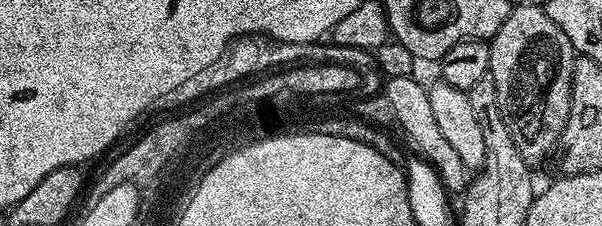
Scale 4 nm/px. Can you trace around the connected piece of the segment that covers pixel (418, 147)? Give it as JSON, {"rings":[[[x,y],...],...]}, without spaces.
{"rings":[[[391,77],[385,81],[385,96],[389,99],[393,107],[395,125],[397,129],[407,136],[407,141],[412,145],[414,156],[422,157],[437,171],[441,183],[447,188],[448,194],[466,194],[469,184],[469,171],[465,163],[461,163],[461,158],[457,156],[457,151],[445,139],[445,135],[439,130],[431,104],[429,104],[428,86],[422,85],[419,81],[414,81],[411,77]]]}

